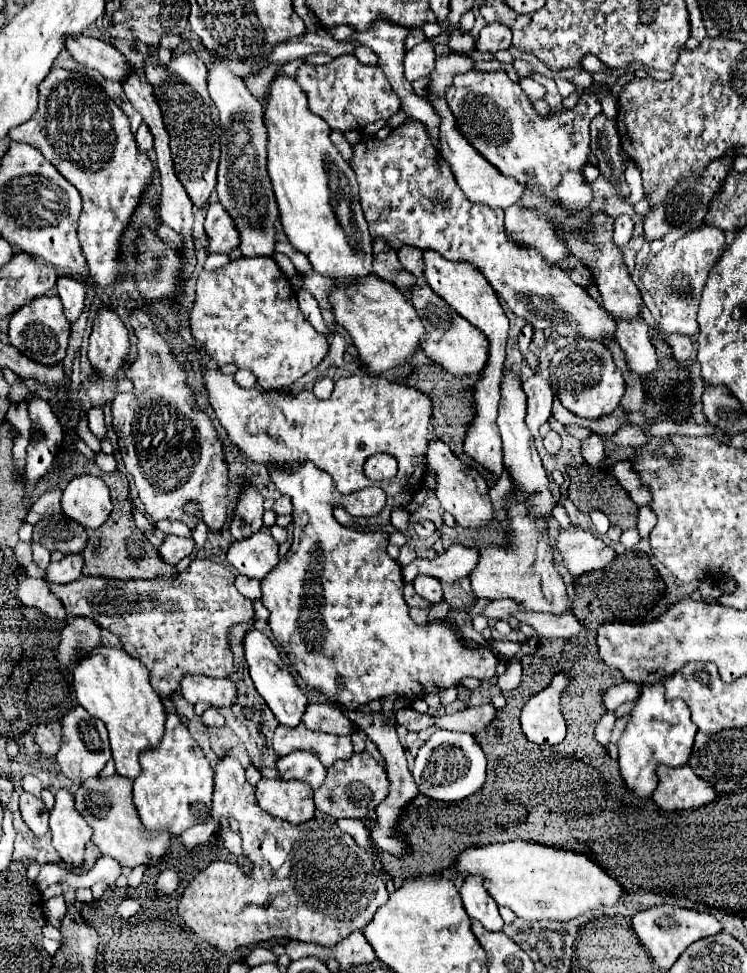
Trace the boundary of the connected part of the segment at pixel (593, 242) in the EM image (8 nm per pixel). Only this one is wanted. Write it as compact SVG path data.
M604 212L592 214L590 218L590 226L592 230L584 236L568 236L566 244L570 248L570 252L586 266L590 268L592 276L594 276L594 284L600 290L602 296L602 306L606 308L606 312L610 312L614 318L634 318L640 316L640 306L642 306L642 296L638 286L632 282L628 268L624 264L624 256L622 250L612 242L612 222L614 218L610 218Z

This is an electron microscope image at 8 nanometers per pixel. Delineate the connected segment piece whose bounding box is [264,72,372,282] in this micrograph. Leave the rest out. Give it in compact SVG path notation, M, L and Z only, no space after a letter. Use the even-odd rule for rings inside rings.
M278 72L270 84L264 124L268 130L268 176L288 242L310 260L314 270L332 280L350 282L368 276L372 272L372 240L358 204L356 176L330 142L330 126L308 108L304 90L284 72ZM328 162L336 166L334 174Z

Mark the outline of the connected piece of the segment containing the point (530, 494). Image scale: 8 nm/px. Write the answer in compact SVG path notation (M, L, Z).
M504 370L502 374L502 382L500 382L500 408L498 408L498 428L500 428L500 436L504 442L504 466L508 468L512 480L516 482L516 486L520 486L520 494L526 496L526 502L530 504L530 514L532 516L544 516L548 512L552 512L554 508L554 500L552 494L548 490L548 476L542 468L542 460L536 452L534 446L534 438L524 422L526 416L526 394L522 392L522 382L520 382L520 374L512 372L512 370Z

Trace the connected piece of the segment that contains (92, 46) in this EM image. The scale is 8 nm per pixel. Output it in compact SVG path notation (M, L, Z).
M78 34L78 36L66 36L64 46L74 60L78 60L88 68L98 70L108 80L120 82L122 76L130 72L128 58L120 50L116 50L110 42Z

